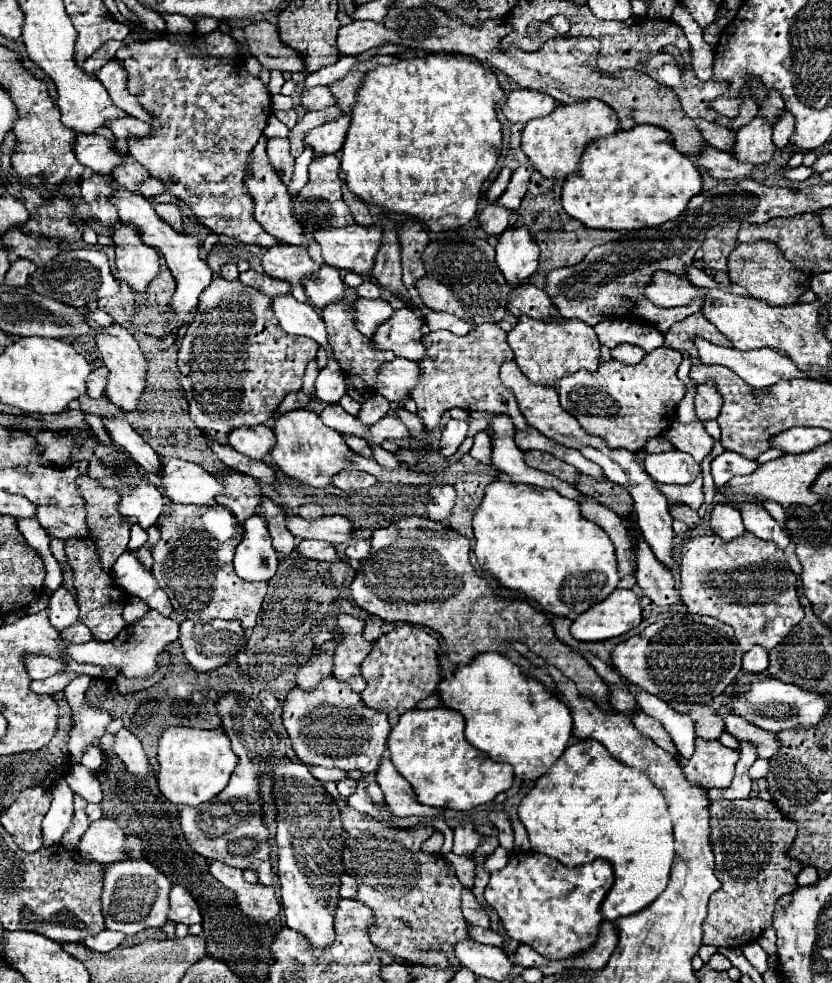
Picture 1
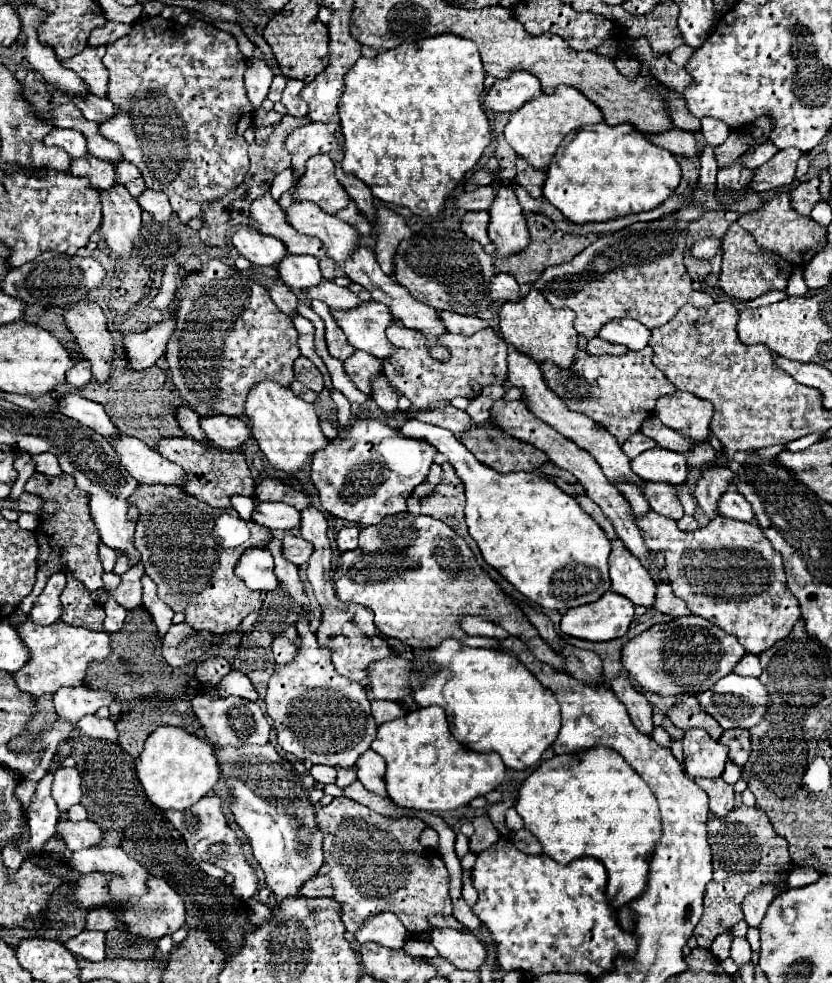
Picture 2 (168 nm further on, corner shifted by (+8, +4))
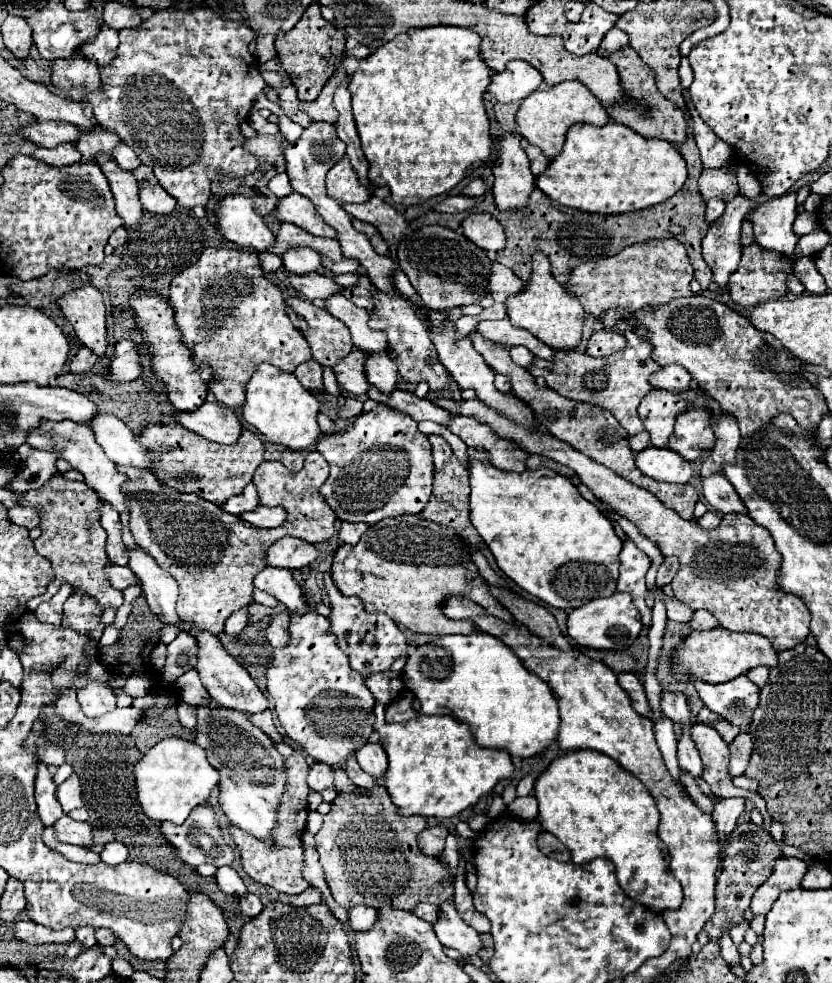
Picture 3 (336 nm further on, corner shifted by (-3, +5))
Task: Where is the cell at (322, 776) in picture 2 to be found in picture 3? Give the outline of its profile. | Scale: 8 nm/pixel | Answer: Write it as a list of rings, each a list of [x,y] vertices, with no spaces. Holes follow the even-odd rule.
[[[316,762],[308,774],[308,786],[312,786],[314,792],[334,788],[334,770],[322,762]]]

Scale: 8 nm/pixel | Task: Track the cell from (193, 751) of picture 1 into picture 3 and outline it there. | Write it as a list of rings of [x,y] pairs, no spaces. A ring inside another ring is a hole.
[[[166,738],[152,746],[148,754],[134,768],[138,802],[148,818],[152,820],[170,820],[174,824],[182,824],[190,810],[198,804],[204,804],[210,792],[218,786],[220,774],[212,768],[206,760],[206,750],[200,748],[196,742],[184,738]]]

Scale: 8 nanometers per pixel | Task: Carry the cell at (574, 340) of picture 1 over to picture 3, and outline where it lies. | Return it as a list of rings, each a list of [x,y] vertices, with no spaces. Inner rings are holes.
[[[536,252],[532,256],[532,276],[526,282],[526,288],[510,296],[506,302],[508,318],[516,328],[524,328],[530,334],[534,334],[538,340],[548,344],[552,350],[574,350],[582,340],[582,326],[584,326],[584,310],[580,302],[566,292],[566,288],[556,282],[550,274],[550,262],[542,252]]]

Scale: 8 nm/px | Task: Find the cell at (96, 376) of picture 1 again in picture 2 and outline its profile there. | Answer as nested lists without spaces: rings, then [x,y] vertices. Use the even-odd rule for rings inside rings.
[[[85,359],[75,361],[75,365],[69,369],[65,379],[73,387],[83,387],[91,379],[91,365],[89,365],[89,361],[85,361]]]

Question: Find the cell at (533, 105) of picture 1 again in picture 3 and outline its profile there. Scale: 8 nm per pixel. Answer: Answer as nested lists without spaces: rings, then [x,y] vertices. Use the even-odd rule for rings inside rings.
[[[510,62],[504,72],[492,76],[488,92],[502,104],[522,102],[528,94],[540,90],[542,86],[540,72],[526,62]]]

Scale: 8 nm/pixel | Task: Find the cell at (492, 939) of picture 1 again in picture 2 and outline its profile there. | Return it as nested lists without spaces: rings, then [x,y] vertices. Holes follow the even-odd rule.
[[[429,915],[427,919],[431,927],[451,927],[457,931],[467,931],[467,929],[461,929],[461,923],[453,915]]]

